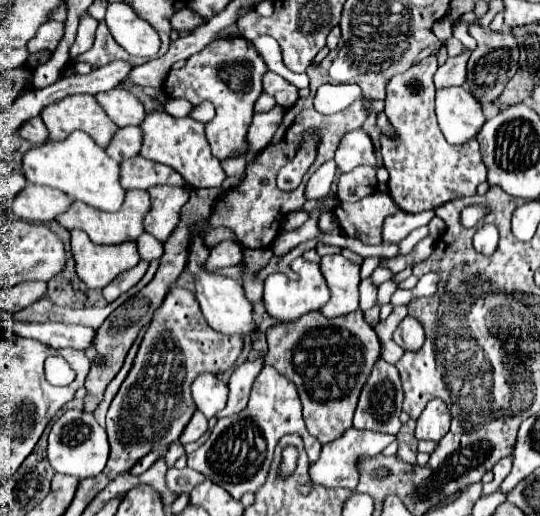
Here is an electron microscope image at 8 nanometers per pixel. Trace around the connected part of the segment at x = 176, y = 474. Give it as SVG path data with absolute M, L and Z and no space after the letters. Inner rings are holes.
M170 468L166 474L166 486L174 492L174 494L188 494L196 484L200 484L204 480L204 476L200 472L194 472L190 468L178 470L178 468Z

